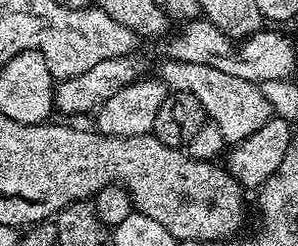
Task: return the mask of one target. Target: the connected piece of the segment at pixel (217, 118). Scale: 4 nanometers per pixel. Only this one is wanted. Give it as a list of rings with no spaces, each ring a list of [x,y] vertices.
[[[164,60],[161,79],[168,90],[193,95],[203,104],[204,114],[210,124],[221,127],[224,142],[238,143],[253,131],[257,131],[273,116],[271,104],[265,99],[258,84],[245,79],[234,78],[213,66],[202,66],[201,63]]]

